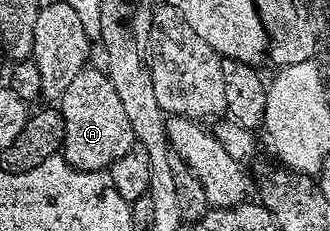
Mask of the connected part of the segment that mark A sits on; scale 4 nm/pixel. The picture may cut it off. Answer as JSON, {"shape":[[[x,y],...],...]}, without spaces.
{"shape":[[[94,66],[88,67],[63,91],[62,104],[61,155],[78,172],[102,173],[136,147],[133,126],[129,126],[129,118],[121,106],[121,98],[117,98],[117,90],[113,90],[113,82],[107,77],[106,71],[99,69],[98,72]]]}

